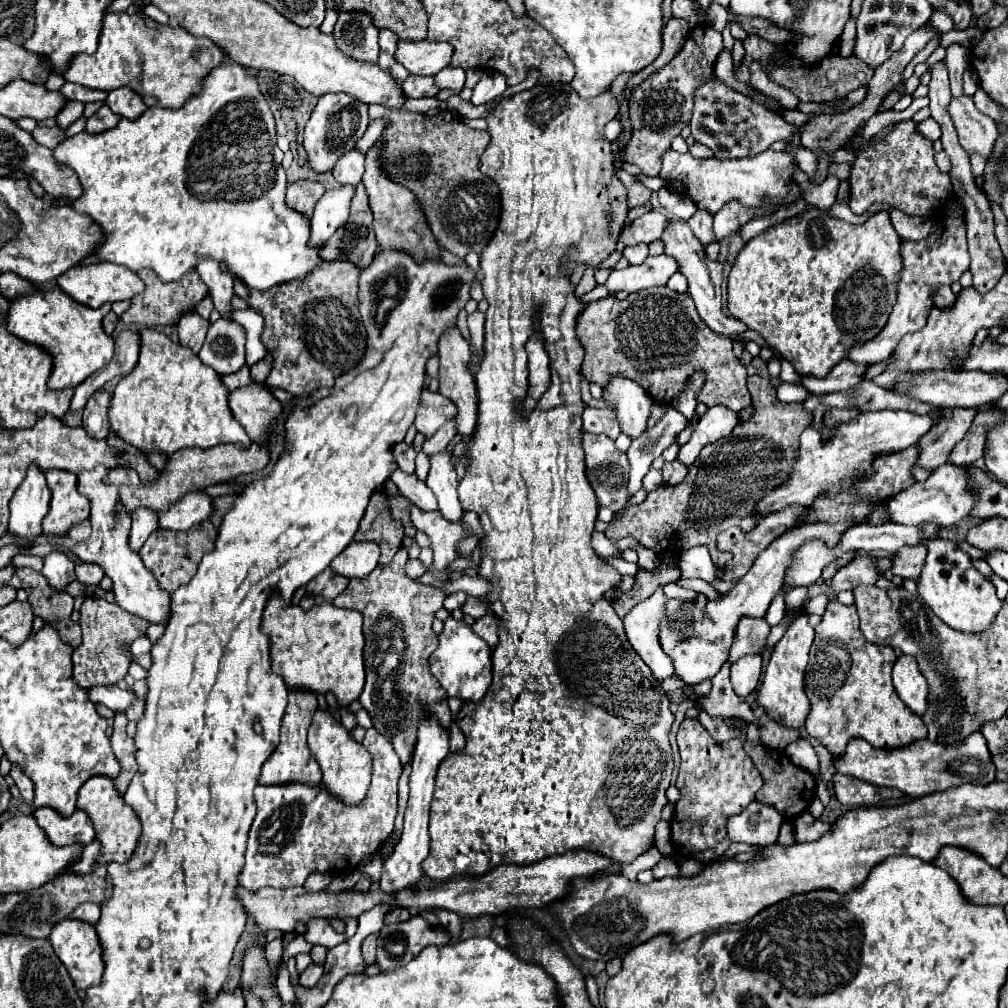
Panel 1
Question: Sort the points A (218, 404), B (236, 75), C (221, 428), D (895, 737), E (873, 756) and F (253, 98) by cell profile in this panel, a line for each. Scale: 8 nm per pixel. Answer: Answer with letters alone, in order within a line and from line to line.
A C
B F
D
E

